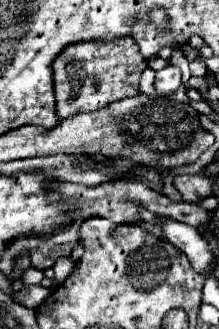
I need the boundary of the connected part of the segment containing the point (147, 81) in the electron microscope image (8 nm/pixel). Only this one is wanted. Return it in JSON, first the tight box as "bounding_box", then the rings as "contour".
{"bounding_box":[139,68,155,96],"contour":[[[147,68],[143,74],[141,74],[141,84],[139,84],[139,94],[147,94],[147,96],[153,96],[155,94],[155,88],[153,88],[153,78],[155,78],[155,70]]]}

